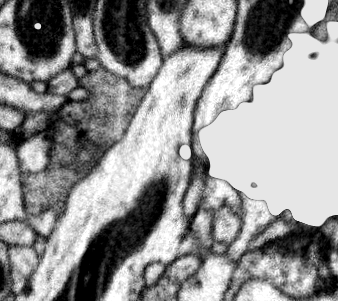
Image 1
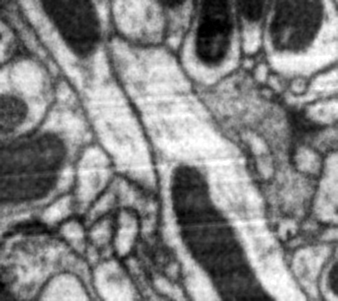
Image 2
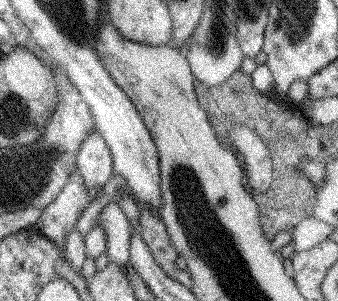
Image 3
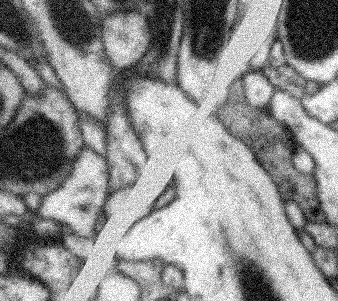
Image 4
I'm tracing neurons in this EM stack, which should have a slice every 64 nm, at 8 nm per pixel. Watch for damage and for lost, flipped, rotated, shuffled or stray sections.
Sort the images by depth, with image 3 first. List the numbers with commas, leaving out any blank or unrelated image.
3, 2, 1, 4

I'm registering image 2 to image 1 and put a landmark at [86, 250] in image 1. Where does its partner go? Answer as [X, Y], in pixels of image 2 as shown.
[243, 250]

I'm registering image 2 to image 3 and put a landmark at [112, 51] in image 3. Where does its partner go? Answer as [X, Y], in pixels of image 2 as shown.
[112, 48]

